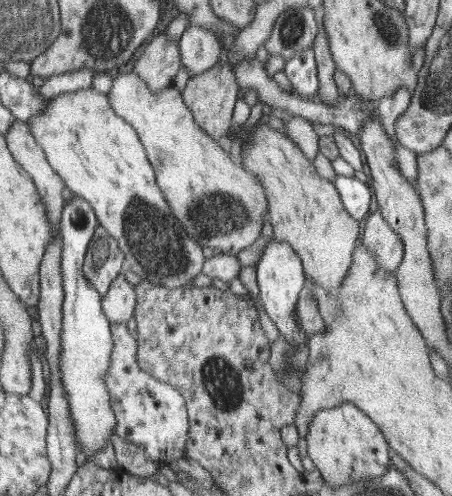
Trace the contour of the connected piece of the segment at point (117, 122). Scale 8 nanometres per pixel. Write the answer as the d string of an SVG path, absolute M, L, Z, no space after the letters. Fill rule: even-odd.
M92 86L86 90L78 90L74 91L74 93L60 93L60 95L56 95L56 97L48 98L48 105L46 106L47 109L39 117L28 120L30 132L34 134L36 142L40 144L52 169L65 183L66 189L72 194L90 202L92 209L94 209L98 215L99 225L104 227L104 229L106 229L108 233L111 233L111 236L115 237L115 240L119 242L119 248L126 254L126 268L134 271L134 273L138 273L142 280L150 281L150 283L154 283L154 285L166 286L168 289L191 287L190 283L192 283L192 279L198 277L200 273L203 273L203 265L206 260L206 257L202 254L203 246L184 229L184 226L180 224L180 221L176 220L172 213L171 206L168 205L167 198L164 197L164 192L160 189L155 168L147 157L147 150L144 149L143 142L139 140L138 131L129 122L115 113L110 98L106 94L102 93L98 95Z

